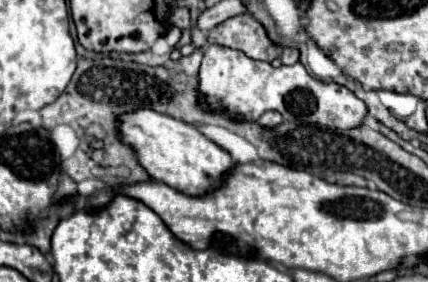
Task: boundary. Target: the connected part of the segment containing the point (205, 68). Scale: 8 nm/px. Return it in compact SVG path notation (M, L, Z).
M210 46L208 50L208 60L204 58L202 66L200 66L200 94L208 100L210 108L226 108L232 116L240 116L242 120L258 120L266 110L276 110L284 116L284 120L298 120L306 122L306 124L318 124L318 126L328 126L328 128L358 128L364 124L366 116L368 116L368 108L366 104L356 98L356 94L352 90L348 90L346 86L340 86L336 82L320 82L316 78L312 78L302 62L296 62L292 66L278 66L274 68L270 62L260 62L260 60L252 60L248 58L242 50L232 50L226 46Z

